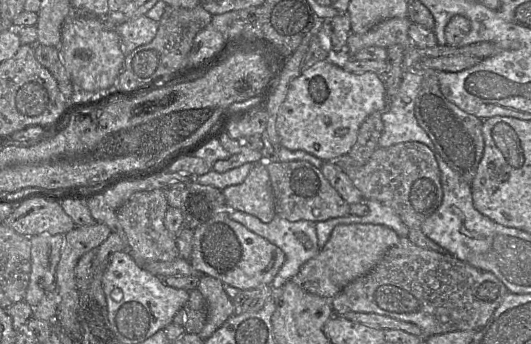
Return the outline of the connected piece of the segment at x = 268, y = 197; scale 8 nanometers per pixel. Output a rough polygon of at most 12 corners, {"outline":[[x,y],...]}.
{"outline":[[263,158],[222,192],[229,210],[269,223],[276,205]]}

